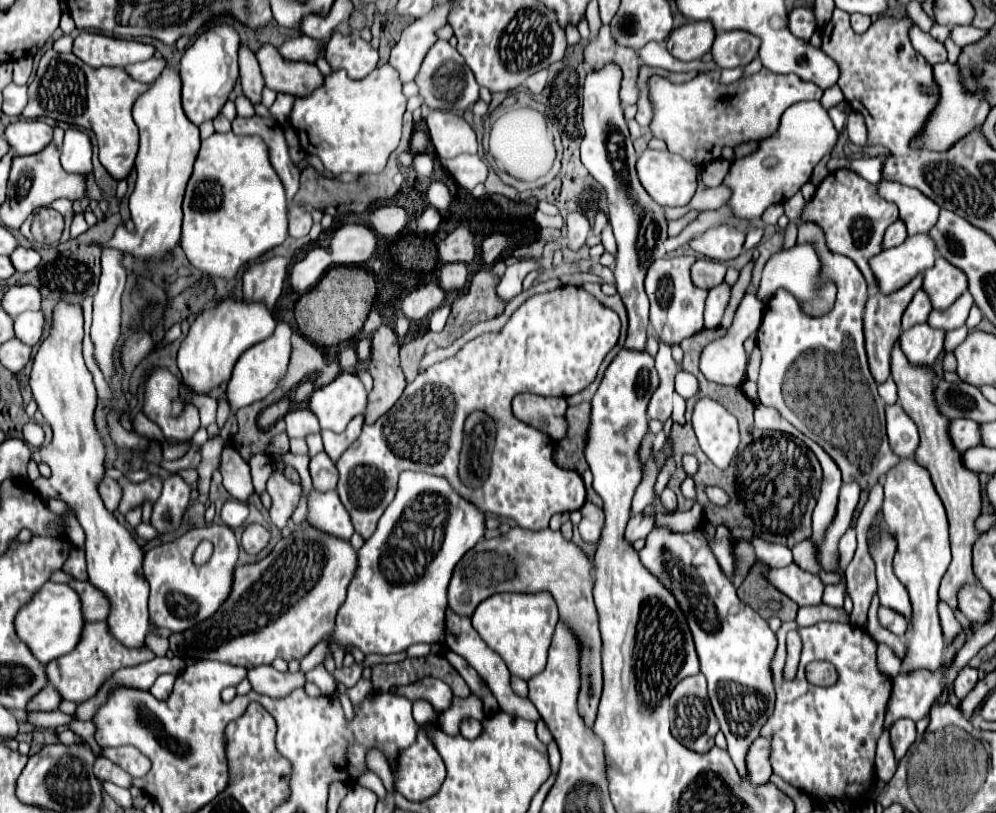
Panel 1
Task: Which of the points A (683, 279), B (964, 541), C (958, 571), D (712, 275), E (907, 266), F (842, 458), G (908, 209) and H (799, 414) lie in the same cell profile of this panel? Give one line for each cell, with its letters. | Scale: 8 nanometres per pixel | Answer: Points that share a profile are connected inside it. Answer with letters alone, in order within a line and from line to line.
A
B C
D
E
F H
G

